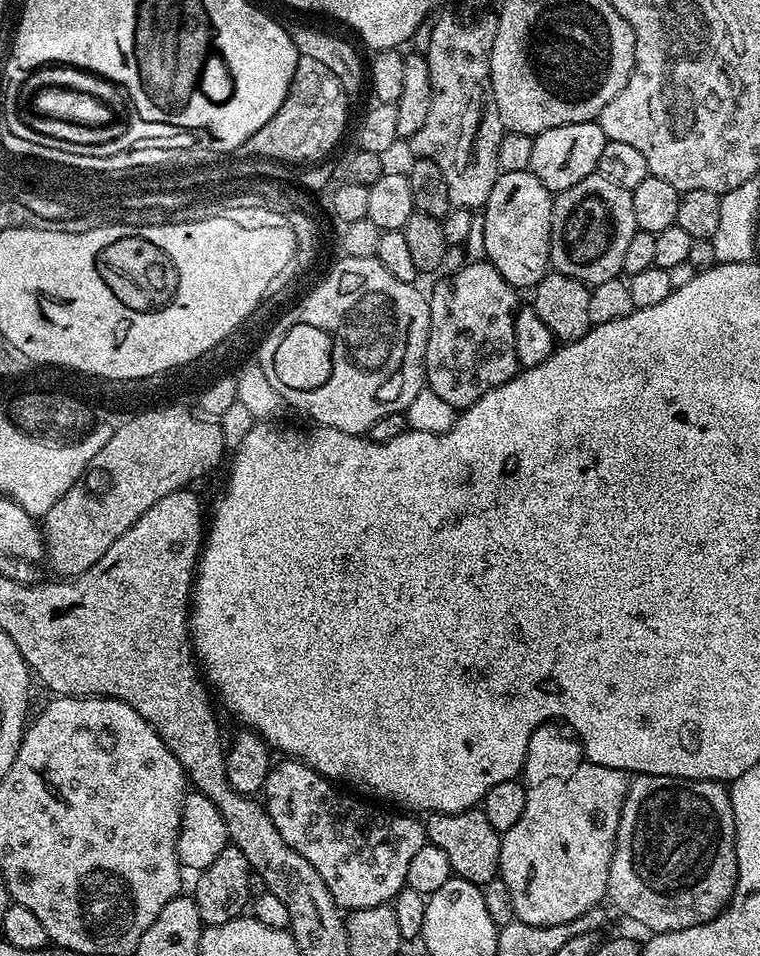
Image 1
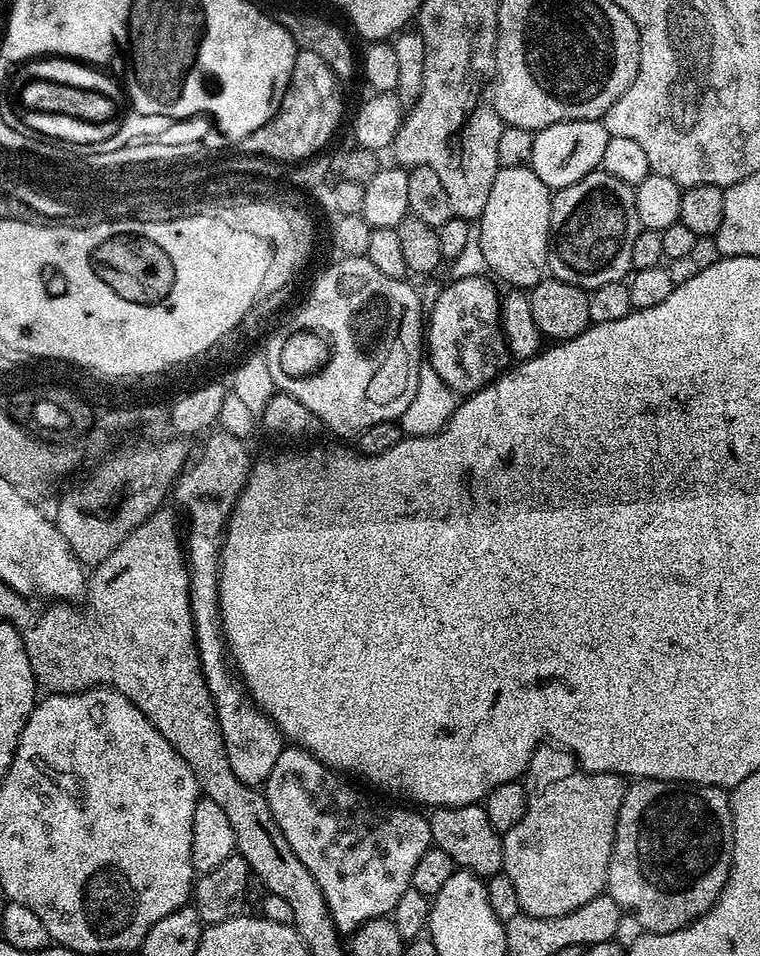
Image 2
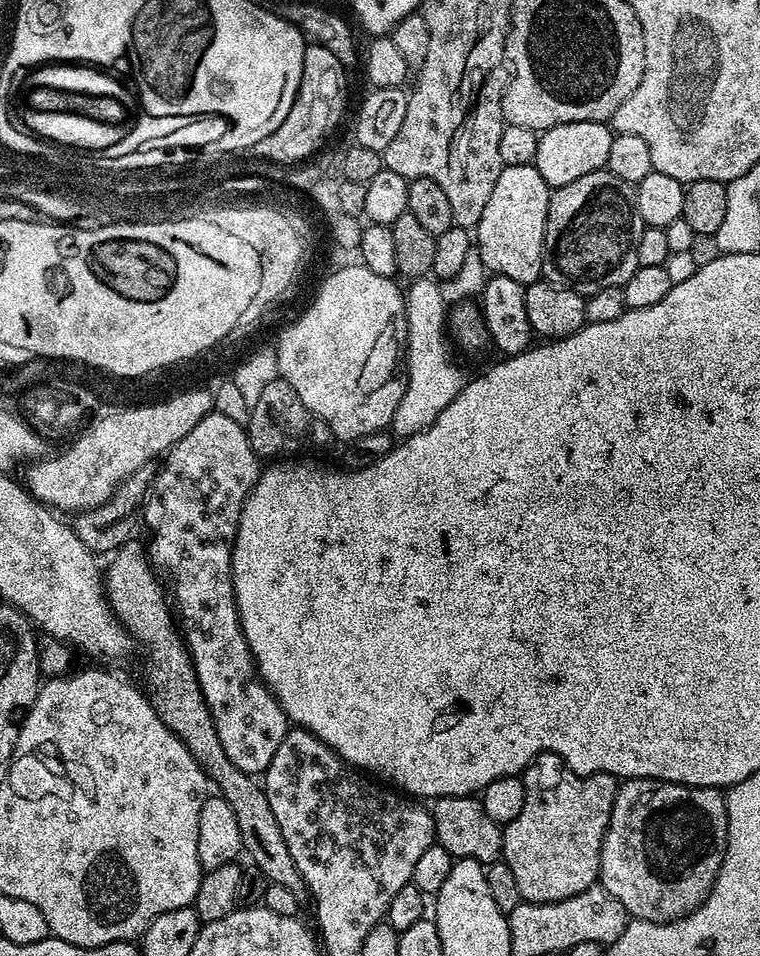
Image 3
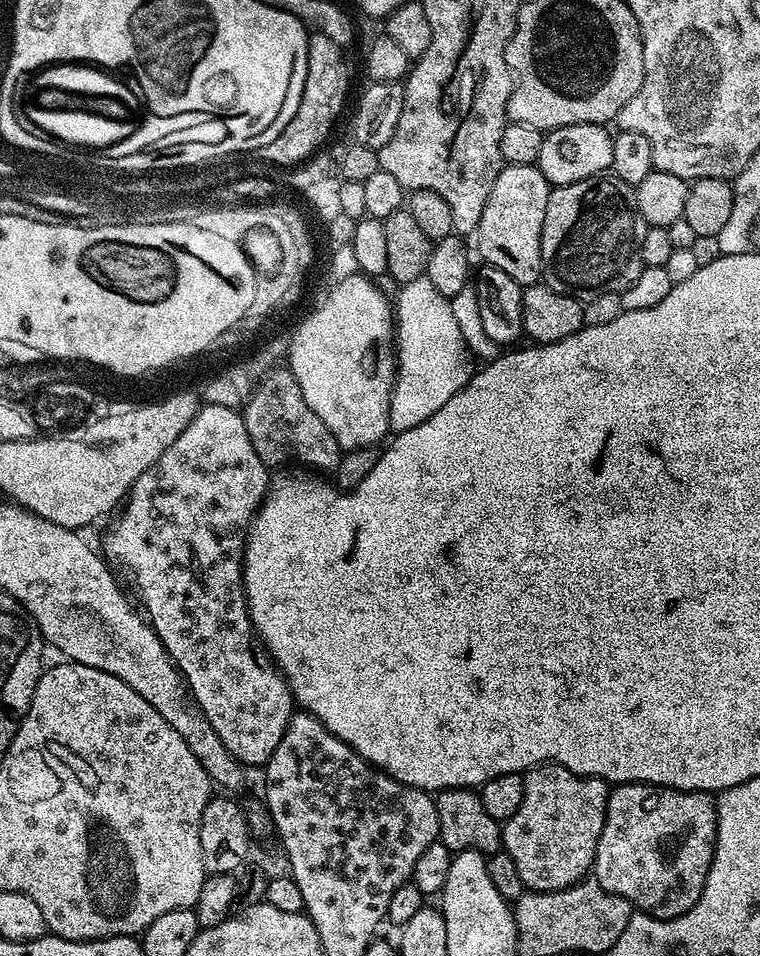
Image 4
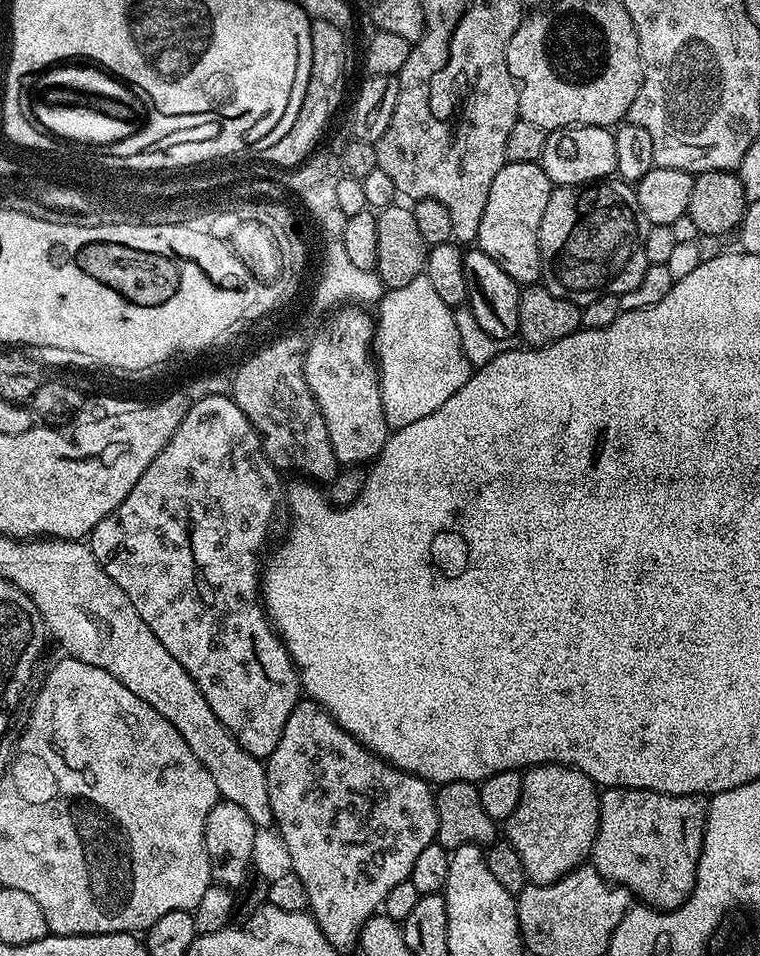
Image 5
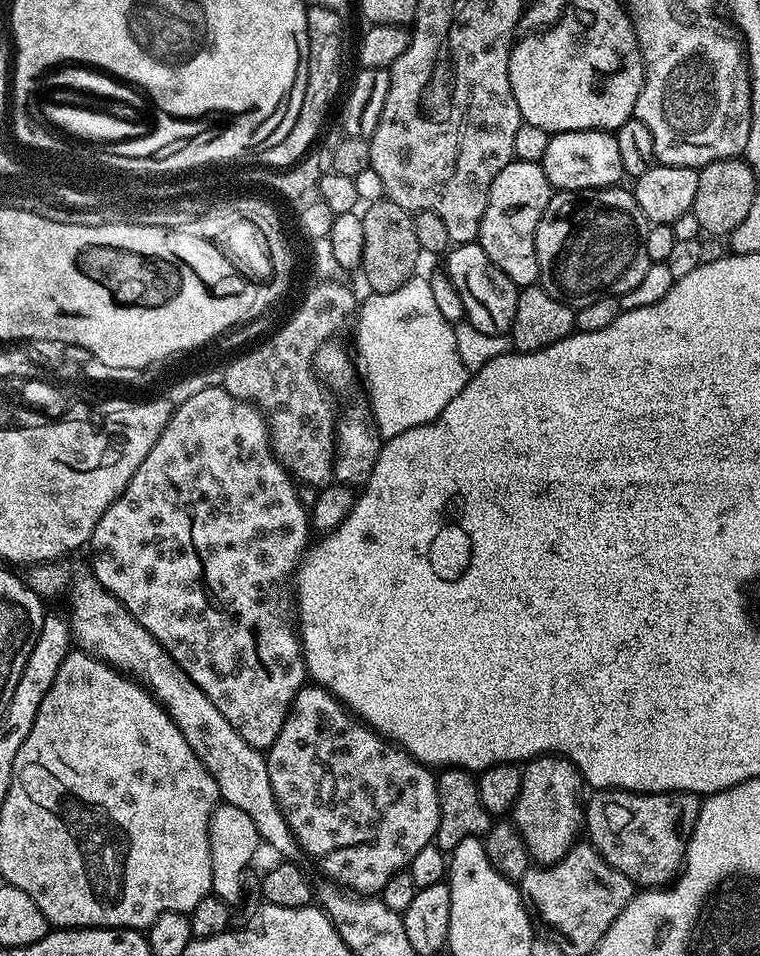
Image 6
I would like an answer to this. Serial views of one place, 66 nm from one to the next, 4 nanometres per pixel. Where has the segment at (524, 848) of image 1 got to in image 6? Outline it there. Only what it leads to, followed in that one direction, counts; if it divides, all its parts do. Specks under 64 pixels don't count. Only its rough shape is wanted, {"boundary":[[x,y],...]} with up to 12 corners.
{"boundary":[[555,754],[527,761],[510,816],[537,865],[582,832],[582,777]]}

